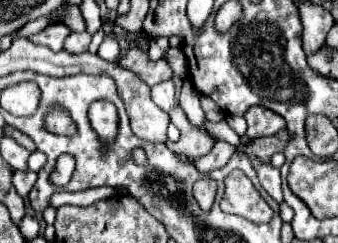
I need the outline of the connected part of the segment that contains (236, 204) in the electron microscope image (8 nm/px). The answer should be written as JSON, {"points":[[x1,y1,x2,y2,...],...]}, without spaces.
{"points":[[239,171,225,179,225,196,221,200,221,210,243,216,253,224,267,222,271,212,251,180]]}

